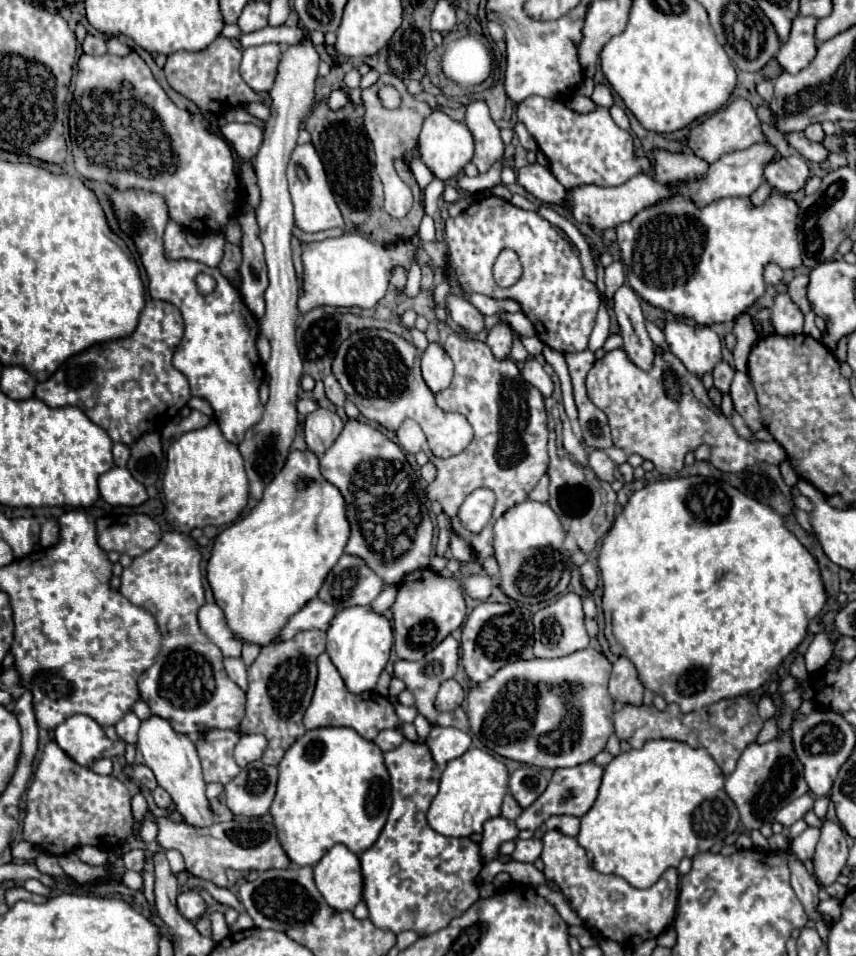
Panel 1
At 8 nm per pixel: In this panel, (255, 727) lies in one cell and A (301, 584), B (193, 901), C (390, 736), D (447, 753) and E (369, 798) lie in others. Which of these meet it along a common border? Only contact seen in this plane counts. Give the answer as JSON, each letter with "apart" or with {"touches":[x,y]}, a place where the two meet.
{"A":{"touches":[269,643]},"B":"apart","C":"apart","D":"apart","E":{"touches":[289,747]}}

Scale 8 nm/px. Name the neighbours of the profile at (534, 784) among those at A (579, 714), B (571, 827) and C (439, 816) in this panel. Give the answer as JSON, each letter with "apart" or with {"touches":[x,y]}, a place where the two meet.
{"A":{"touches":[534,765]},"B":"apart","C":{"touches":[508,782]}}

